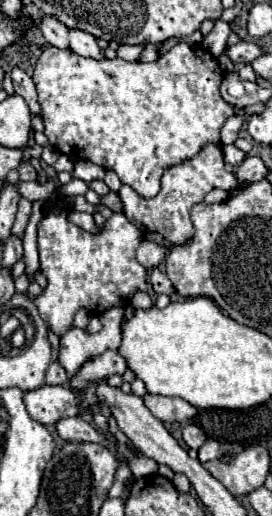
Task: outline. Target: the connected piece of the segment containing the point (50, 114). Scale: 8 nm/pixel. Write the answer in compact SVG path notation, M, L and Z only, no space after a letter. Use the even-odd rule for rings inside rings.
M180 42L176 44L174 48L170 48L164 56L160 56L158 60L154 62L126 62L122 58L104 58L104 60L92 60L92 58L84 58L84 56L76 56L76 52L72 52L70 48L68 50L60 50L56 46L48 46L42 56L38 58L36 66L34 66L34 84L36 84L36 90L38 90L38 102L42 106L42 120L44 120L44 134L48 136L50 144L66 154L70 160L92 160L94 164L106 168L106 170L114 170L118 174L118 178L122 180L122 184L130 186L132 190L136 190L140 196L144 198L152 198L160 192L160 178L164 174L166 168L170 166L176 166L176 164L182 164L184 160L190 160L192 156L196 156L204 146L208 144L220 144L220 128L222 124L234 114L234 108L220 96L220 82L224 78L224 72L220 70L220 64L218 60L206 52L204 48L200 46L188 46L186 42Z

